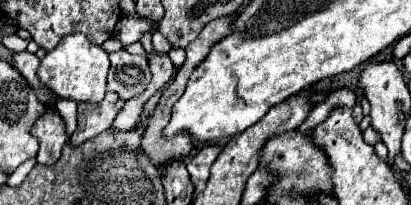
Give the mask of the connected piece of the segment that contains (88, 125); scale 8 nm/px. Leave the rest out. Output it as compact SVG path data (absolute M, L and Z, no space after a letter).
M107 93L101 103L79 103L77 131L71 135L73 145L81 145L109 129L123 105L125 103L117 97L117 93Z

